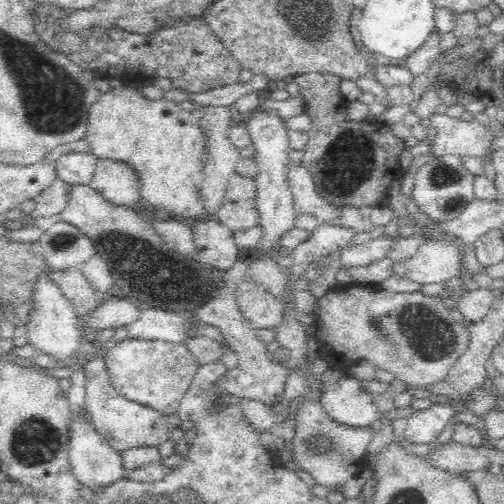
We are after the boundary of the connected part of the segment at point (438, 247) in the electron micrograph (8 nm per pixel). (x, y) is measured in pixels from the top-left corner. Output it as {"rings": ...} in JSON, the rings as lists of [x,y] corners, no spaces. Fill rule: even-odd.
{"rings":[[[436,237],[422,241],[412,257],[397,263],[395,273],[422,286],[446,283],[460,276],[463,262],[464,254],[458,243]]]}

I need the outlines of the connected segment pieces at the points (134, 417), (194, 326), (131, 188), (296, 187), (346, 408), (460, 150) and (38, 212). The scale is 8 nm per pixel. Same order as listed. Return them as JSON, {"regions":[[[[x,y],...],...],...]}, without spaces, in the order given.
{"regions":[[[[95,356],[83,366],[85,376],[85,412],[92,426],[106,442],[121,453],[139,446],[159,446],[170,438],[173,430],[168,416],[150,406],[122,397],[110,383],[108,365],[104,357]]],[[[159,308],[142,310],[140,318],[127,327],[128,338],[161,340],[170,344],[183,344],[191,335],[200,335],[222,343],[220,332],[208,324],[196,322],[183,311]]],[[[98,159],[89,187],[114,206],[133,207],[139,197],[137,176],[127,164]]],[[[290,159],[285,175],[297,216],[311,214],[321,222],[335,224],[335,218],[339,215],[337,207],[318,194],[312,173],[304,163],[296,164]]],[[[349,375],[342,376],[342,378],[334,384],[325,384],[322,392],[320,392],[318,401],[322,405],[324,412],[326,412],[334,422],[346,426],[357,427],[372,425],[380,415],[372,394],[364,389],[359,381]]],[[[455,112],[434,113],[432,130],[428,139],[428,151],[432,156],[447,154],[480,156],[483,161],[491,156],[490,144],[494,136],[493,128],[472,119],[462,120]]],[[[58,178],[54,179],[54,182],[50,184],[46,190],[43,190],[35,196],[34,210],[31,211],[30,217],[51,217],[58,216],[66,208],[67,205],[67,192],[71,185]]]]}

